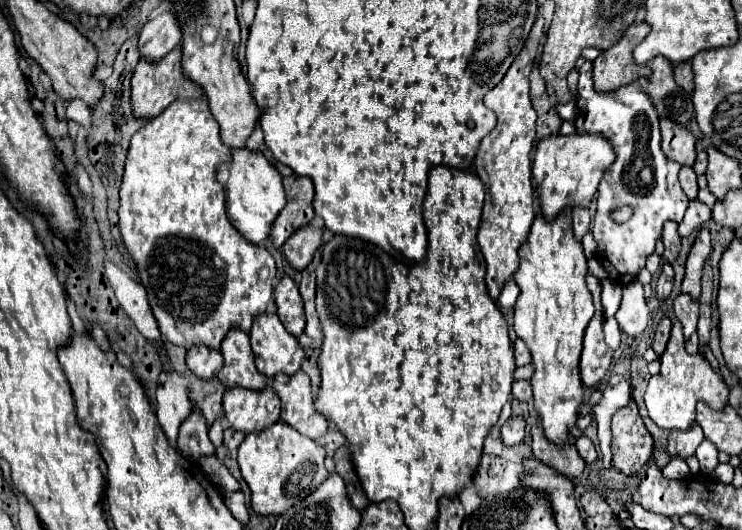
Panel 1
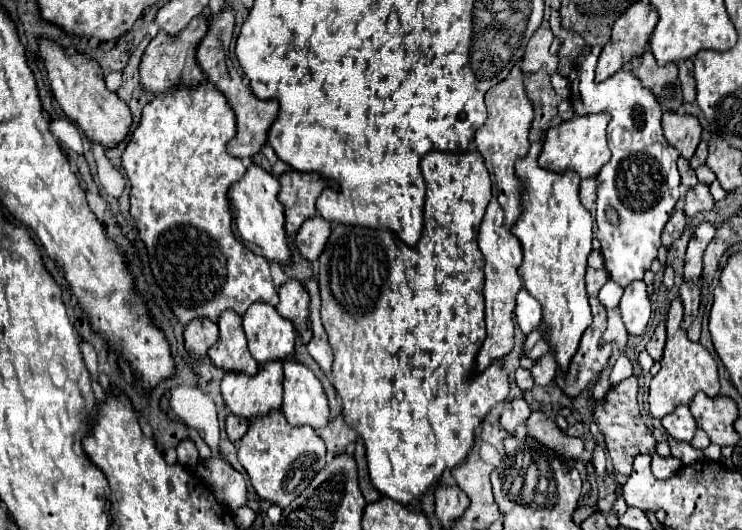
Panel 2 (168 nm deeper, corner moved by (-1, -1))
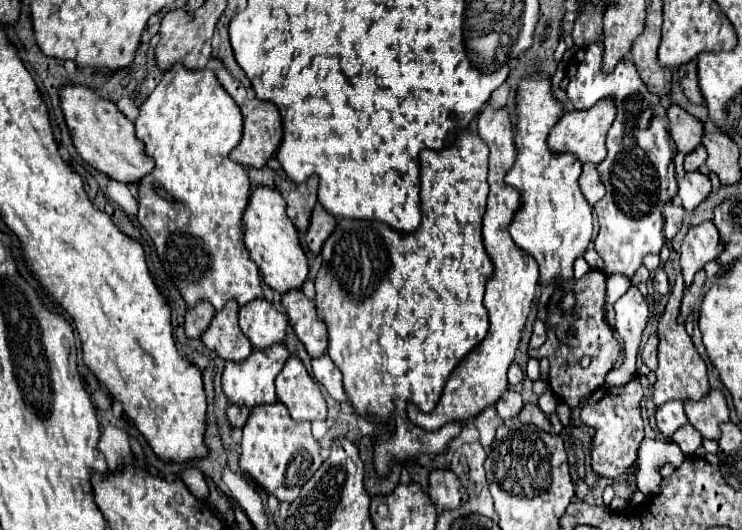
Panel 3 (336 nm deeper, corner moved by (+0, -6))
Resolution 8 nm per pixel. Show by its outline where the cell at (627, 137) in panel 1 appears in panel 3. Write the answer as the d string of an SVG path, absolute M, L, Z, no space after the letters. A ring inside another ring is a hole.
M595 43L579 49L567 65L569 85L565 89L575 109L591 109L601 99L611 99L617 107L617 117L607 135L607 157L597 165L607 195L593 207L599 219L599 233L595 239L595 251L605 261L605 273L621 273L627 279L643 265L643 257L659 253L663 237L663 207L677 197L677 181L671 149L671 137L667 129L665 109L649 93L633 61L621 61L611 75L601 71L603 49ZM645 109L653 111L653 119L647 129L639 129L637 121Z

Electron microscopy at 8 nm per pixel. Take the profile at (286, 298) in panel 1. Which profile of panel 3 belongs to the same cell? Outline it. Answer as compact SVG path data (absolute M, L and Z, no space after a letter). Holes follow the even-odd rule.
M299 289L283 293L283 309L289 317L289 325L305 345L311 357L321 357L327 349L327 329L325 323L317 317L315 303L303 295Z

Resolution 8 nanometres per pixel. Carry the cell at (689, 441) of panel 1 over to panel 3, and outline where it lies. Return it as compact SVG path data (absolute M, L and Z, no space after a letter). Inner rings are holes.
M669 401L657 409L657 427L667 441L671 441L673 433L687 423L687 415L683 409L683 401Z

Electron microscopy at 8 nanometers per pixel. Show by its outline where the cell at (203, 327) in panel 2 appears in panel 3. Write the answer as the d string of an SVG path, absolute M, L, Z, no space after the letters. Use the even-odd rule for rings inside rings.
M199 303L185 315L185 333L189 339L199 339L201 333L211 325L215 309L209 303Z

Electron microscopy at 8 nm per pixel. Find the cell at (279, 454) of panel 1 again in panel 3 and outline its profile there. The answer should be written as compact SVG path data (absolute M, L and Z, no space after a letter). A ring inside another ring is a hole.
M279 401L251 409L251 415L243 427L239 471L261 485L267 495L275 495L283 503L293 503L299 497L301 487L315 475L321 463L323 459L319 455L319 443L311 435L311 423L293 421L285 405Z

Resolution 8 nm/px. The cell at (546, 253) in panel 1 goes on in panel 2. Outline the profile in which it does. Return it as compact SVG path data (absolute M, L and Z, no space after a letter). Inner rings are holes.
M542 140L530 144L524 158L516 162L516 176L522 182L522 214L512 226L512 234L522 242L524 262L518 270L524 288L542 304L544 336L556 350L556 362L566 372L582 332L590 326L592 312L586 294L586 258L592 250L592 216L578 196L580 176L574 170L562 174L538 166Z

